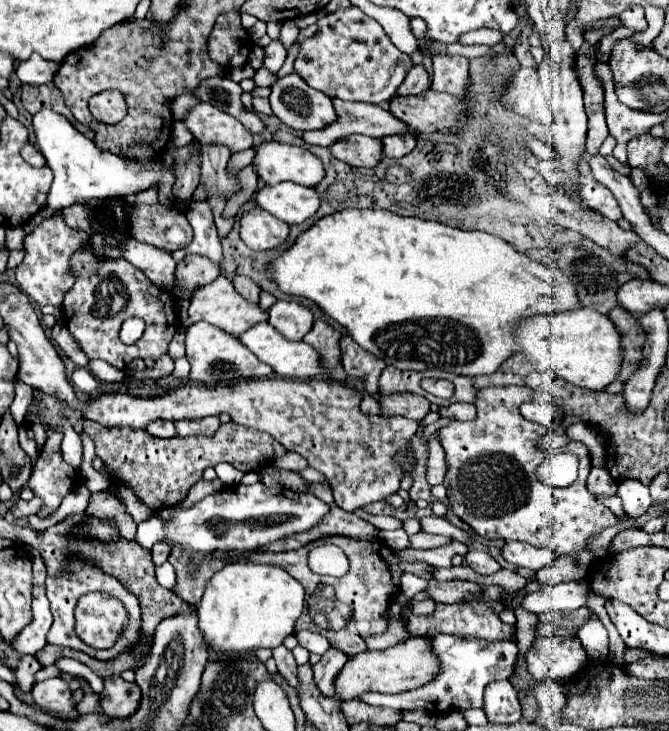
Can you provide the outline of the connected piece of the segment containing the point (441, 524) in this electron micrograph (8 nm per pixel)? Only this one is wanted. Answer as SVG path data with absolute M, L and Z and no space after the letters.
M431 515L431 517L423 517L421 519L421 529L425 531L425 533L435 533L435 535L445 535L445 537L451 537L451 539L455 539L455 541L469 541L469 535L465 533L465 531L461 531L459 527L455 527L455 525L451 525L447 519L443 519L443 517L435 517L435 515Z

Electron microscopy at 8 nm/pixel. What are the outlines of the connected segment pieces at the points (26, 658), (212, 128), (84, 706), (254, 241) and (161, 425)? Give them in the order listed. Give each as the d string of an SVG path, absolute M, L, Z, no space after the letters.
M23 655L17 663L17 671L15 671L15 677L17 677L17 683L19 687L27 693L31 691L31 683L33 683L33 675L41 669L39 661L33 657L33 655Z
M197 103L193 109L189 109L183 121L193 133L195 141L201 145L223 143L233 153L249 149L253 145L253 135L235 117L221 113L209 103Z
M83 682L81 689L84 692L82 701L85 701L85 703L79 703L79 705L77 705L77 711L79 711L81 715L85 715L85 713L99 713L99 715L103 715L103 711L101 711L101 701L99 701L99 697L93 693L89 683Z
M253 207L241 217L241 239L249 249L267 251L279 247L289 237L289 225L261 207Z
M153 421L153 425L147 427L147 433L151 433L153 437L175 437L177 429L171 421Z

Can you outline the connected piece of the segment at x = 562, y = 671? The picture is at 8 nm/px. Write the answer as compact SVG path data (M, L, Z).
M565 637L535 639L525 659L527 671L535 681L543 681L547 677L571 679L587 663L587 655L581 647L581 641Z

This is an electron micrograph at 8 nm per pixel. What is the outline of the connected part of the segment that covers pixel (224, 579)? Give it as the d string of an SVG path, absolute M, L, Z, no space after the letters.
M251 561L229 563L221 571L217 571L205 585L205 593L197 605L199 629L205 633L205 641L209 649L215 651L217 655L231 653L231 651L247 653L259 647L273 649L275 645L281 645L287 635L293 633L293 625L303 611L303 601L305 601L303 585L293 575L289 575L283 567L261 565L261 563L251 563Z

